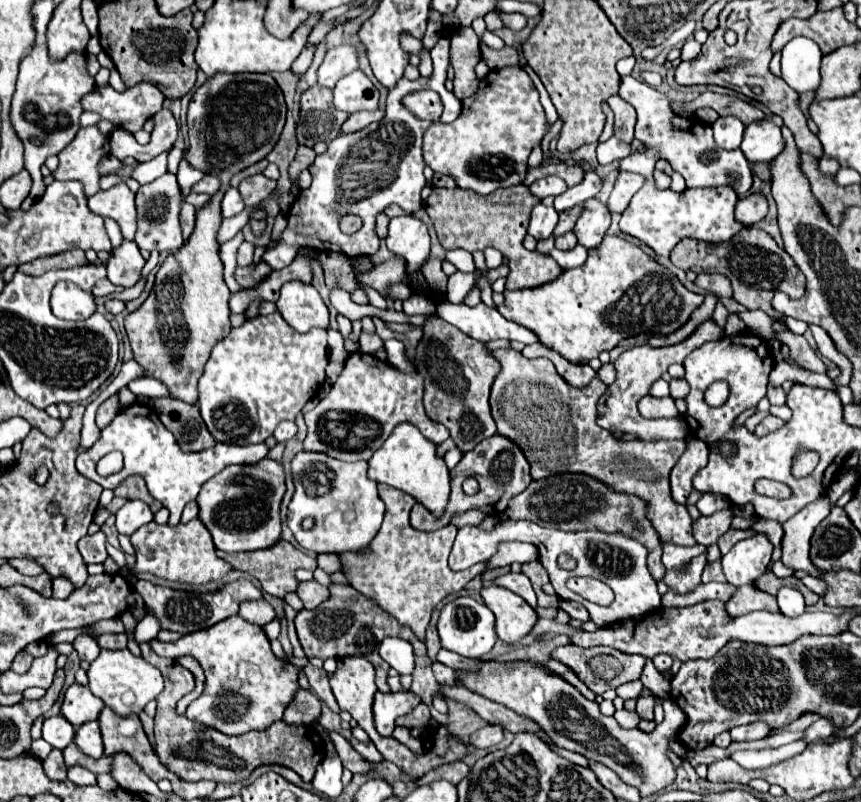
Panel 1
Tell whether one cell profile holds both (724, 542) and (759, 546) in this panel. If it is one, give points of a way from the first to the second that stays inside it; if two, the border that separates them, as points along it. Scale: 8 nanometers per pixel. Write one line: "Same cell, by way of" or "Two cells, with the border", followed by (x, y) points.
Two cells, with the border (722, 555), (726, 555), (734, 547), (734, 544), (737, 544), (743, 539), (751, 538), (755, 535), (755, 533)

